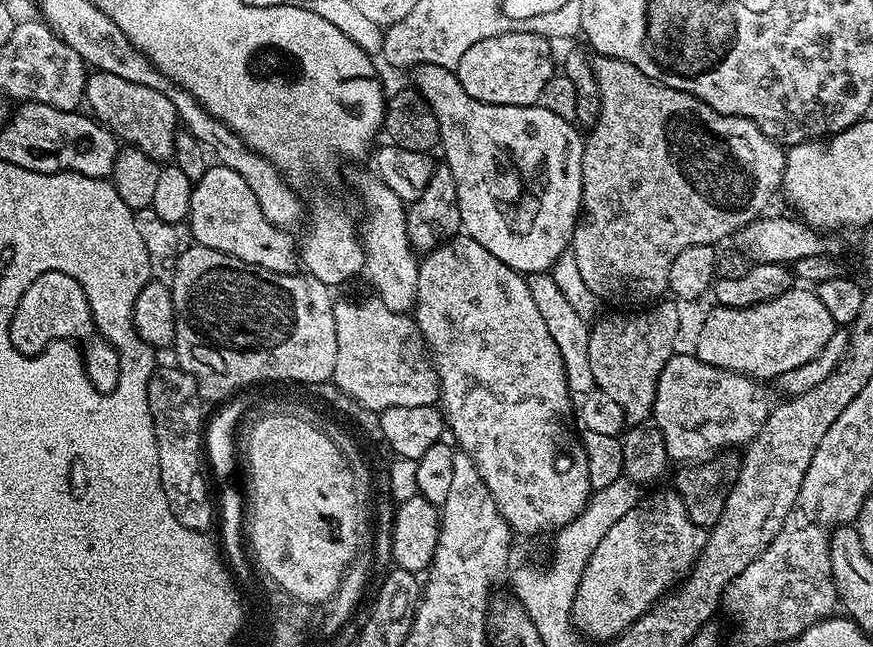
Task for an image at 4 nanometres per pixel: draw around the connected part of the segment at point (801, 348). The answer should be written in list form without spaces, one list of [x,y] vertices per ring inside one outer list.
[[[794,286],[786,294],[778,294],[778,298],[770,298],[770,302],[758,302],[758,306],[713,307],[702,323],[695,355],[703,364],[727,372],[737,372],[761,382],[775,381],[786,374],[786,370],[810,362],[810,358],[830,342],[830,334],[837,331],[834,318],[830,318],[826,306],[818,302],[815,291],[808,286]]]

